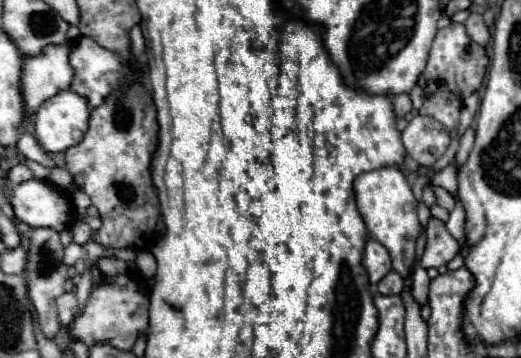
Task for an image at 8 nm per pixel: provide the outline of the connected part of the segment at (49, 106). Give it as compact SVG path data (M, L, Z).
M71 89L61 91L55 97L47 99L39 107L39 111L35 113L35 137L37 137L39 145L43 147L43 151L61 153L61 151L69 149L69 147L77 145L83 139L83 135L85 135L85 131L89 127L89 113L91 113L91 109L87 105L87 99L77 95Z

